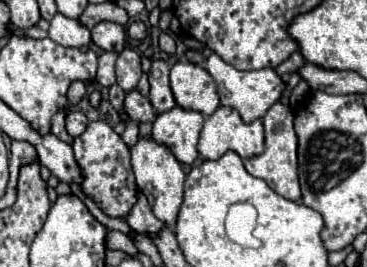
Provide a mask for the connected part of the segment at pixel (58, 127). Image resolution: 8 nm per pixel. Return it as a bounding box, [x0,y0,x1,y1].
[50,108,72,142]

